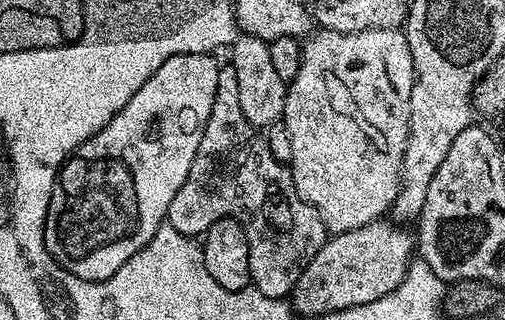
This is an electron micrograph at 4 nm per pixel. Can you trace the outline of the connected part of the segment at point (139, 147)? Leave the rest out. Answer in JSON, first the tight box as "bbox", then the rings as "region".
{"bbox":[44,54,221,281],"region":[[[180,54],[173,61],[162,64],[162,68],[158,68],[158,72],[154,72],[154,76],[150,76],[150,80],[146,80],[146,84],[142,84],[142,88],[138,88],[134,96],[130,96],[128,103],[98,133],[86,139],[61,166],[60,173],[56,176],[56,186],[52,189],[48,215],[44,221],[46,248],[50,252],[53,263],[61,270],[86,281],[106,280],[114,272],[118,272],[118,268],[122,268],[122,264],[126,264],[126,260],[133,258],[143,246],[150,244],[150,240],[160,231],[161,226],[165,225],[170,200],[174,200],[174,196],[181,194],[180,189],[190,172],[190,164],[194,164],[194,156],[198,152],[202,132],[210,120],[210,108],[214,108],[214,96],[218,92],[218,72],[221,67],[221,63],[215,62],[214,59],[215,57],[205,57],[202,54]]]}

